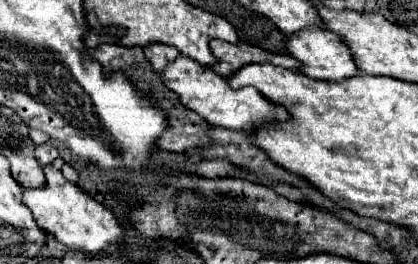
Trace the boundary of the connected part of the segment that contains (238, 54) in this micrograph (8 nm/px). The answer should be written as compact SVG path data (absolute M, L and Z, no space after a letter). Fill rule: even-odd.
M211 40L211 52L213 56L217 56L217 64L209 68L215 70L219 76L229 76L235 70L239 70L243 64L251 64L251 62L271 62L283 68L293 68L291 56L271 54L245 42L231 44L231 42L221 42L221 40Z

